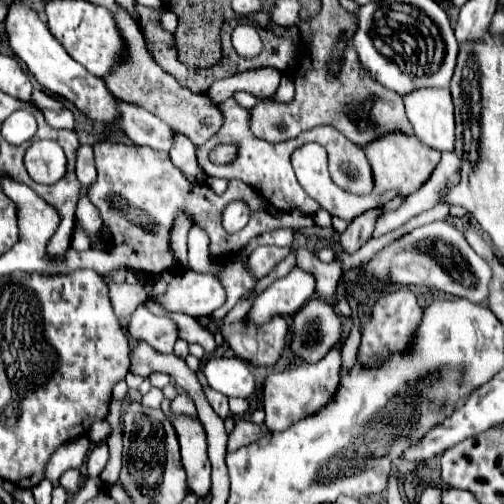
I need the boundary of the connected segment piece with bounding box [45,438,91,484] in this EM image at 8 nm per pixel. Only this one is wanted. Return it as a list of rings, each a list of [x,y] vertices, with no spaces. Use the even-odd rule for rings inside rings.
[[[75,438],[71,442],[61,444],[61,448],[57,448],[57,452],[53,452],[53,456],[49,458],[45,478],[55,484],[65,470],[79,468],[89,452],[89,446],[91,446],[89,438]]]

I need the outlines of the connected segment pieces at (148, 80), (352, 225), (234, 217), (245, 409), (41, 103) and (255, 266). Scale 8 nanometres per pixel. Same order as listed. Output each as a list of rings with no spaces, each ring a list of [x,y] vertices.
[[[117,8],[113,12],[113,18],[117,20],[117,28],[121,28],[121,36],[125,36],[125,48],[129,48],[129,56],[125,56],[125,64],[121,64],[121,68],[115,68],[113,72],[109,72],[109,76],[101,78],[105,82],[105,88],[117,98],[139,104],[151,114],[159,116],[175,132],[191,138],[195,146],[205,144],[205,140],[209,140],[209,136],[213,136],[213,132],[217,132],[217,128],[221,128],[221,122],[225,120],[221,116],[221,110],[205,94],[193,94],[187,88],[181,88],[173,76],[169,76],[151,60],[145,50],[143,34],[133,16],[129,16],[129,12]]]
[[[373,208],[369,212],[363,212],[363,216],[357,216],[353,222],[349,222],[347,230],[341,234],[341,246],[347,254],[355,252],[359,246],[363,246],[375,228],[375,222],[379,218],[383,208]]]
[[[235,200],[235,202],[229,202],[221,212],[221,224],[229,234],[233,234],[247,226],[249,216],[251,216],[251,208],[245,202]]]
[[[229,398],[229,408],[231,408],[233,416],[249,414],[249,402],[245,398]]]
[[[35,88],[33,90],[33,96],[31,96],[31,102],[39,108],[39,110],[63,110],[65,106],[61,104],[61,100],[57,100],[57,98],[53,98],[51,94],[47,94],[45,90],[39,90],[39,88]]]
[[[257,246],[253,254],[249,256],[249,268],[257,278],[263,278],[273,266],[283,260],[291,248],[279,248],[279,246]]]

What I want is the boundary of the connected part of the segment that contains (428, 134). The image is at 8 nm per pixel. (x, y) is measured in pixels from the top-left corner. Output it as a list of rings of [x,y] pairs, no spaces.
[[[417,88],[417,92],[403,96],[403,104],[413,132],[423,144],[441,152],[453,150],[455,120],[447,88]]]

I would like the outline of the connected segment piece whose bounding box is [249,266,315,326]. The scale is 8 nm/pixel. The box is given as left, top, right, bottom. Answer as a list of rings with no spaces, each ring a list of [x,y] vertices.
[[[295,266],[287,276],[275,280],[261,292],[249,312],[253,324],[265,324],[273,314],[295,314],[315,294],[315,276]]]

